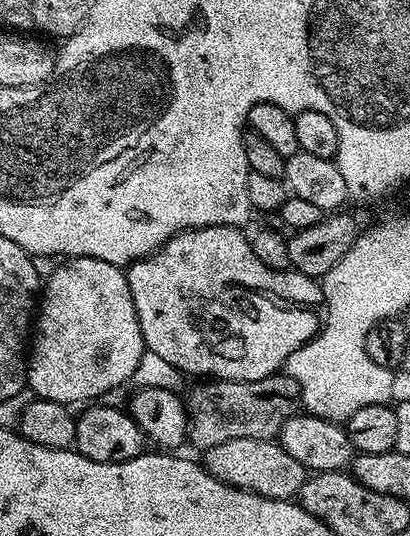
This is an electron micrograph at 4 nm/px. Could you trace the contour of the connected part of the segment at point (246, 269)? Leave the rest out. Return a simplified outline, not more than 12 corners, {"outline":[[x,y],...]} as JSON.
{"outline":[[241,228],[128,265],[148,351],[257,380],[321,330],[314,277]]}

